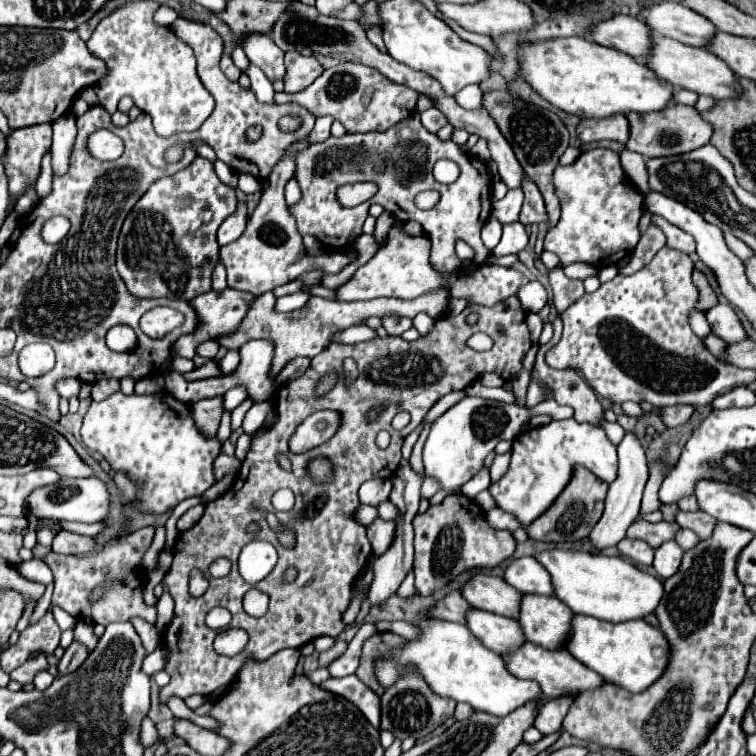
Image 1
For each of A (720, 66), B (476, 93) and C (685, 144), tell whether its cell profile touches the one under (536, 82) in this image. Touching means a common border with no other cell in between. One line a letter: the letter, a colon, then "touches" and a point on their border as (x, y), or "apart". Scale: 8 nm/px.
A: touches (656, 75)
B: apart
C: touches (651, 112)

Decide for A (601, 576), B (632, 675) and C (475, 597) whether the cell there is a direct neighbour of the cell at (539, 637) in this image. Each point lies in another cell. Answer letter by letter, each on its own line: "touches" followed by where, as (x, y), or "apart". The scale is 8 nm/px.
A: touches (566, 604)
B: touches (570, 633)
C: touches (520, 606)

